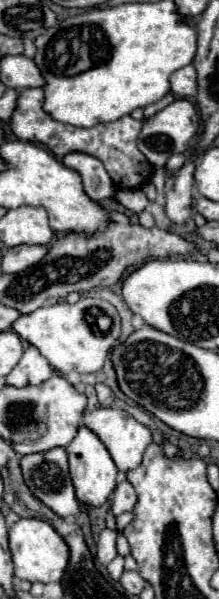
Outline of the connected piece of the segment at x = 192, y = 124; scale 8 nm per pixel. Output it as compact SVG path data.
M178 98L176 102L172 102L170 106L166 106L164 110L160 110L156 116L152 116L140 136L138 136L138 150L150 160L154 162L152 166L158 166L158 168L164 168L168 158L172 154L178 154L178 152L186 152L190 140L196 136L198 132L198 114L196 114L196 108L192 102L188 102L186 98Z

